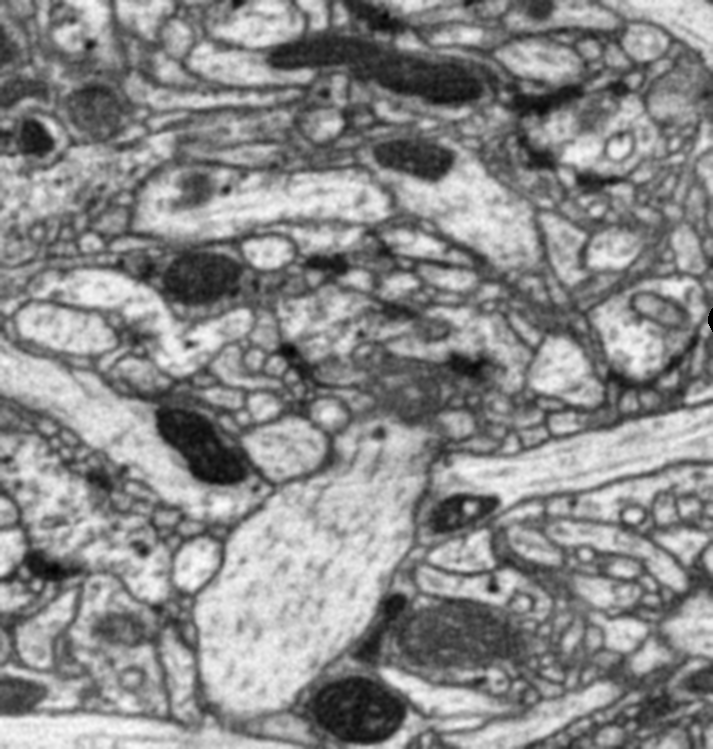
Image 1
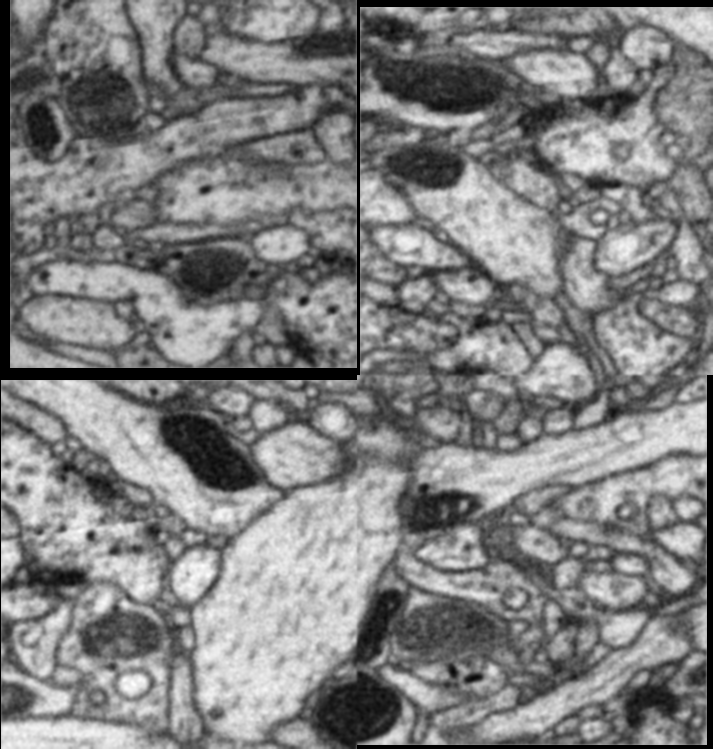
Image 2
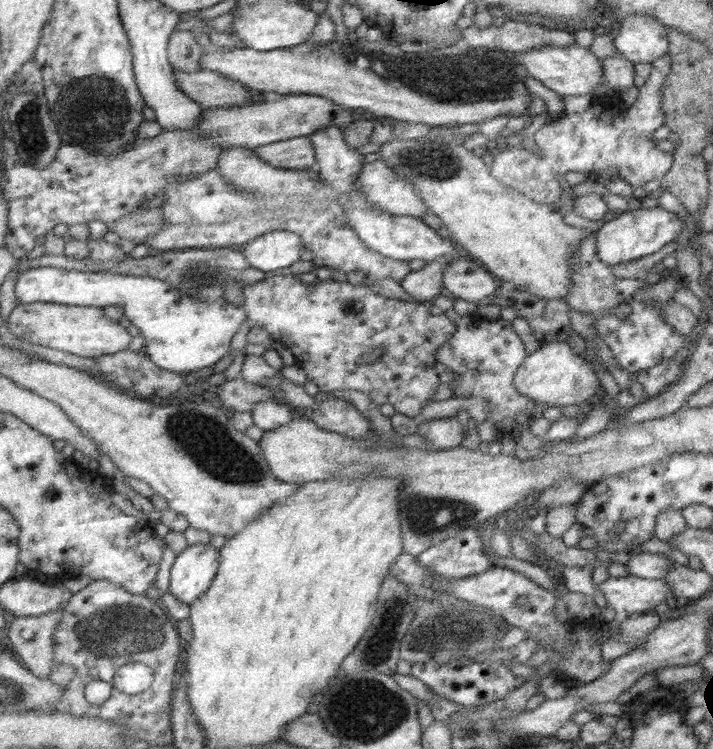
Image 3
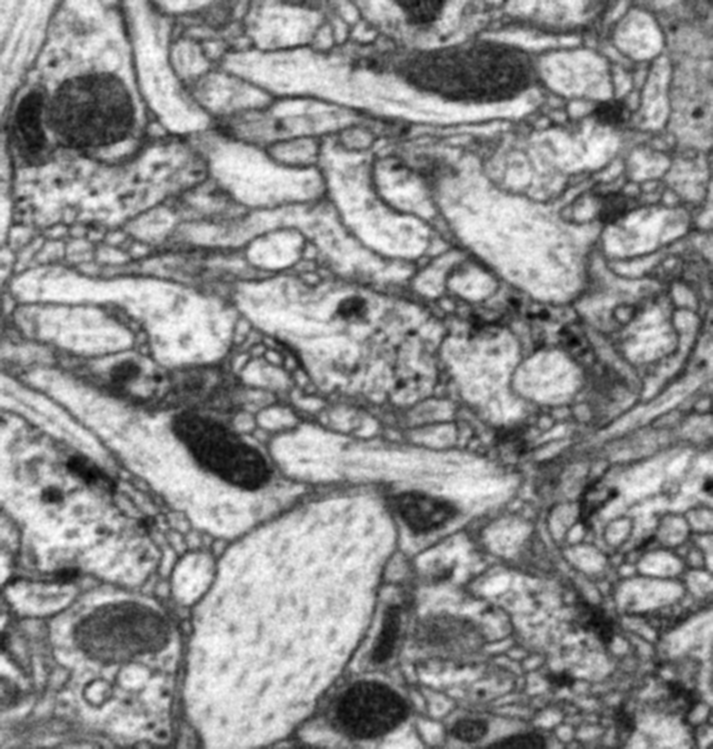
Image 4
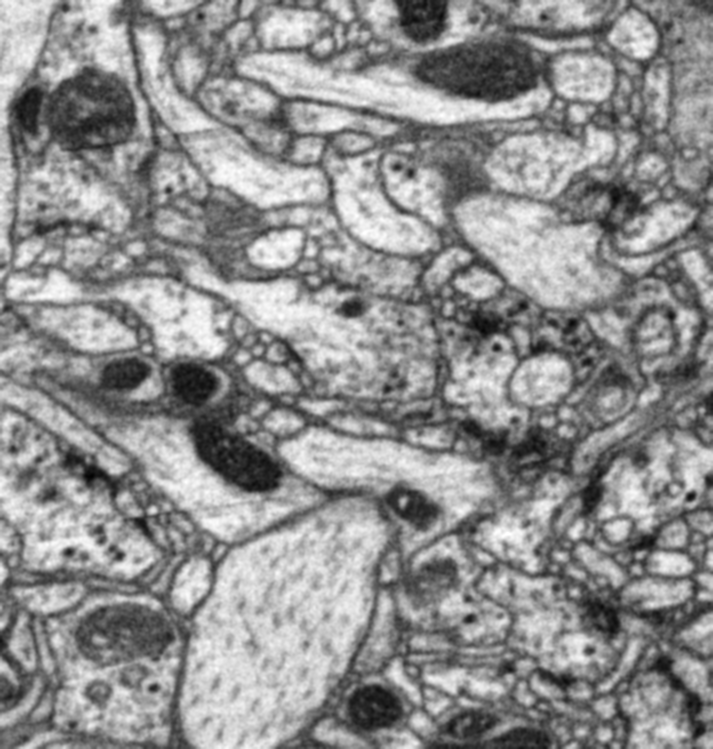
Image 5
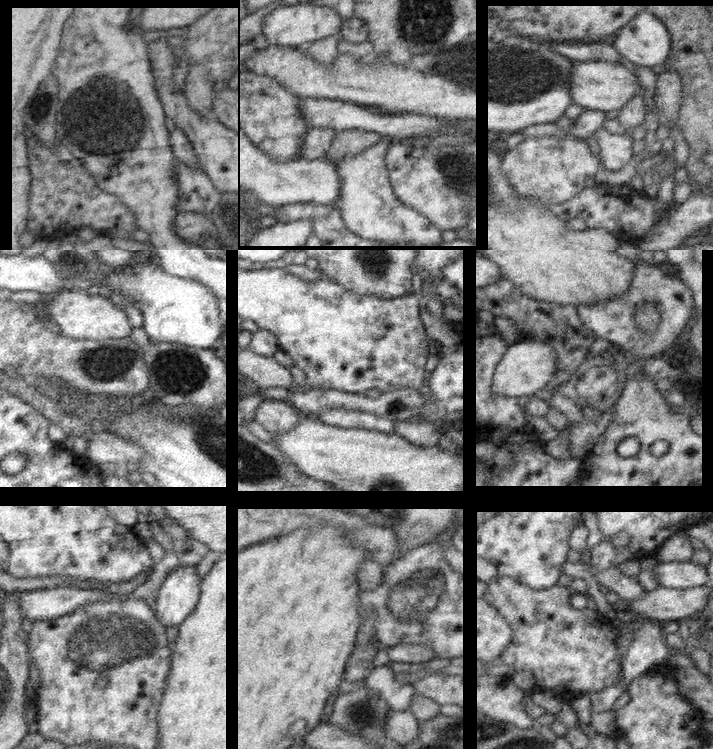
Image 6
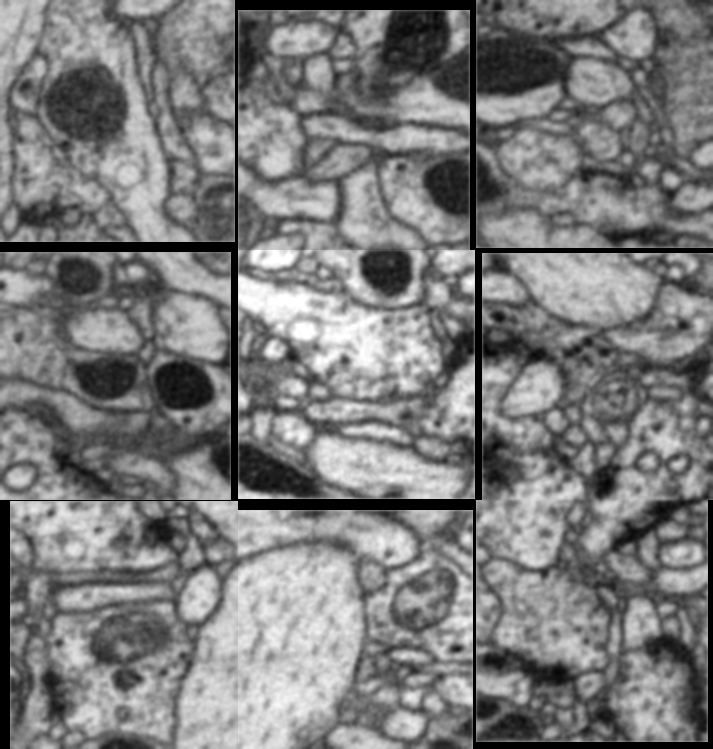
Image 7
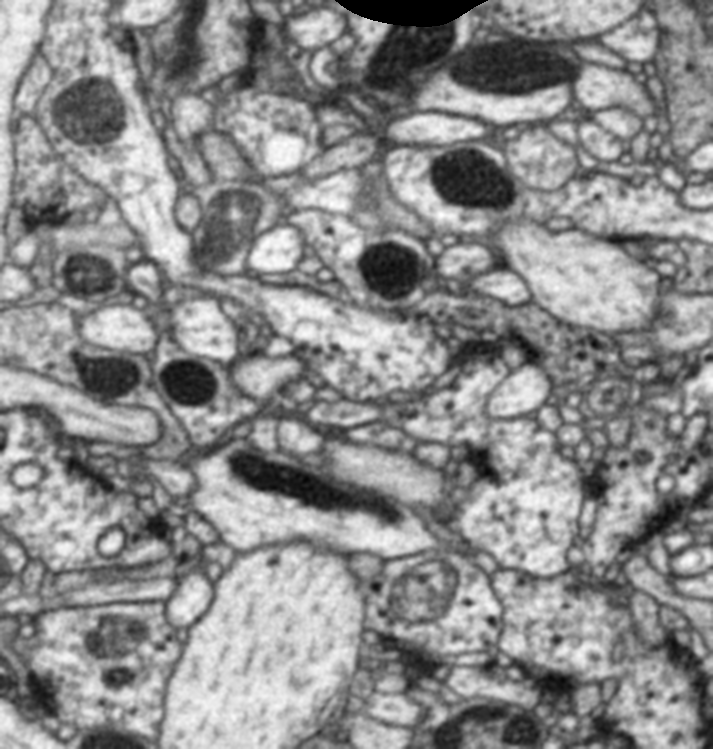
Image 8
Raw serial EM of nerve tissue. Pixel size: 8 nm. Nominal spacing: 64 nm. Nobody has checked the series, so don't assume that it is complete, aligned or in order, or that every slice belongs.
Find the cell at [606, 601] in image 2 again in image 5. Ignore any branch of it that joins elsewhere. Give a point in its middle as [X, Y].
[643, 595]

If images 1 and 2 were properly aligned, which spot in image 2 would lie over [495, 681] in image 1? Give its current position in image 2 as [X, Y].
[489, 677]

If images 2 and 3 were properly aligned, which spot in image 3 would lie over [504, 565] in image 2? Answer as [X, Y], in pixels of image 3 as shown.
[510, 569]

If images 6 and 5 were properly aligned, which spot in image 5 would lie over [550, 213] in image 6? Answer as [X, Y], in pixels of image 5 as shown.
[538, 208]

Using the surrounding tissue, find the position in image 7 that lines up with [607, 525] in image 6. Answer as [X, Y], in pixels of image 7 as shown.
[600, 505]

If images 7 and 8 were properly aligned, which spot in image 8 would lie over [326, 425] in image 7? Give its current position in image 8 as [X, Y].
[327, 426]

